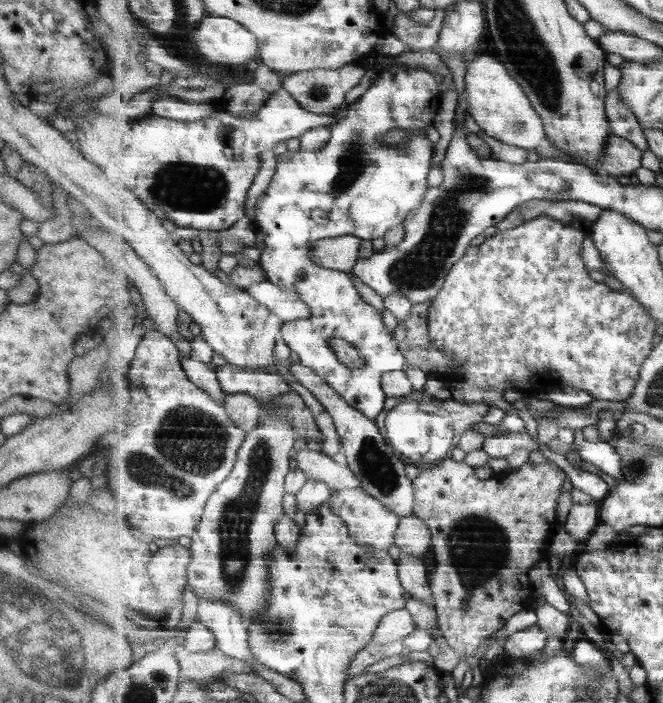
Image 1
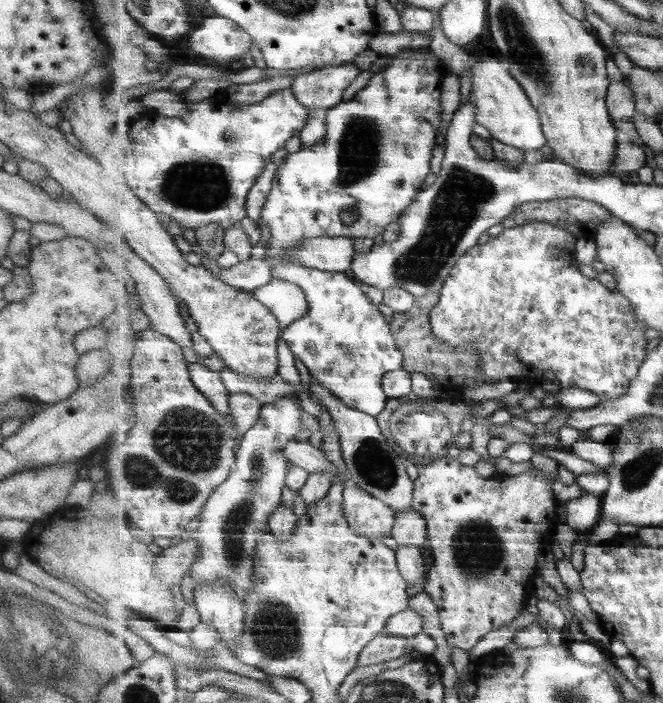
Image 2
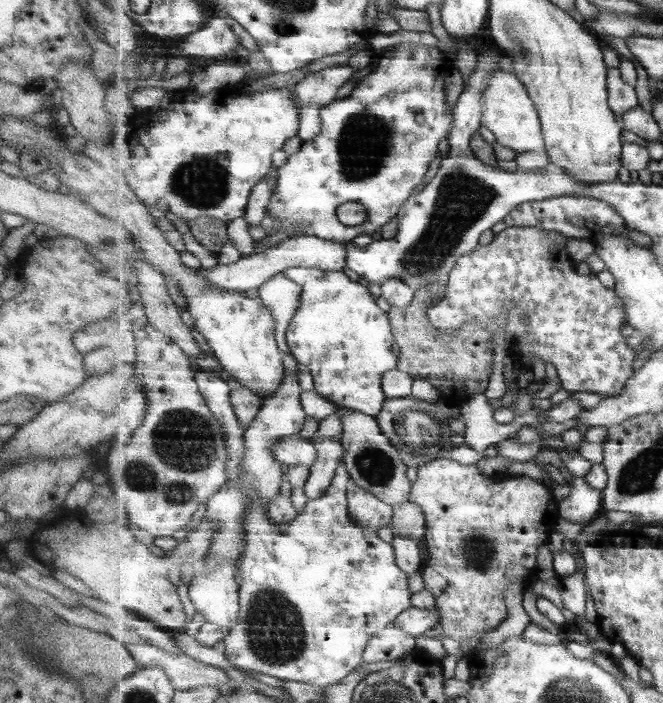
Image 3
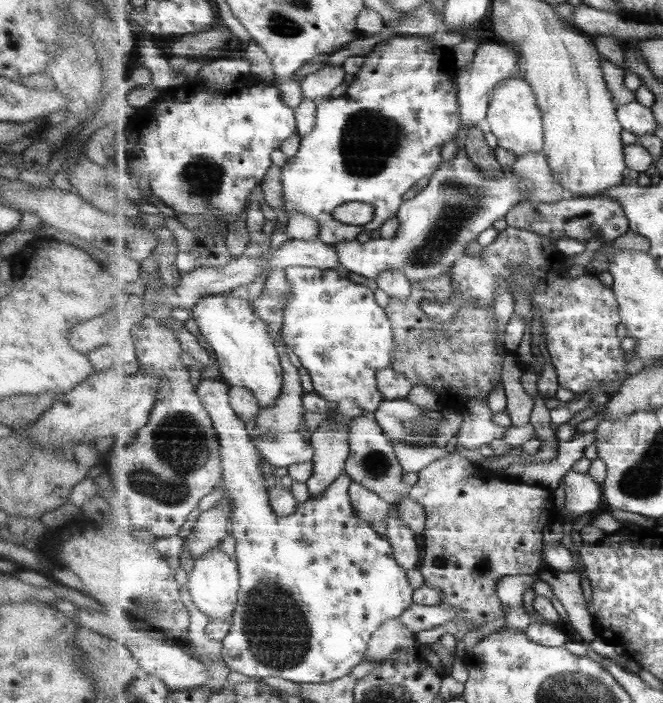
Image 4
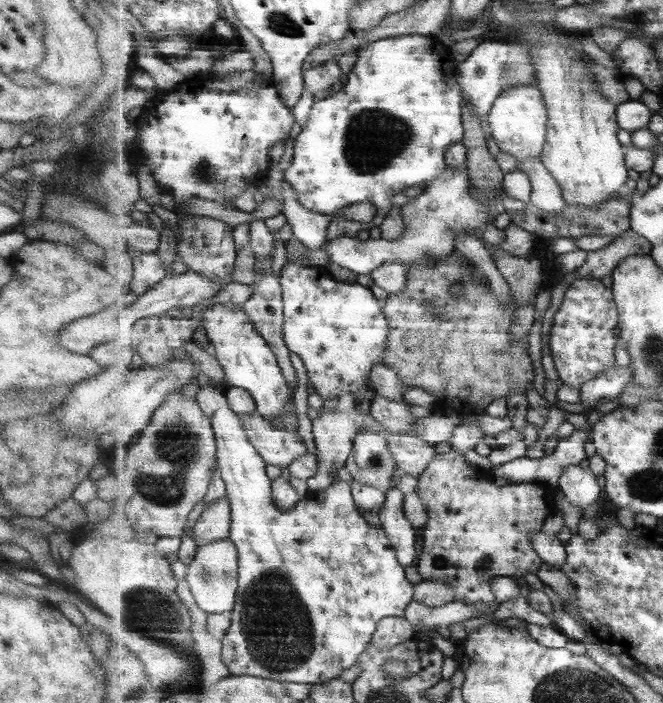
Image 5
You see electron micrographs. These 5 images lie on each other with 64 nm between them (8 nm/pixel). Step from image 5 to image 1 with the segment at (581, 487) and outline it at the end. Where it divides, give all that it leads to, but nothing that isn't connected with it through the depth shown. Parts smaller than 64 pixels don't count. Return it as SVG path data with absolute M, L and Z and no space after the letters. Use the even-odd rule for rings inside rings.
M598 502L593 505L575 503L572 505L563 526L582 547L600 523L600 504Z

